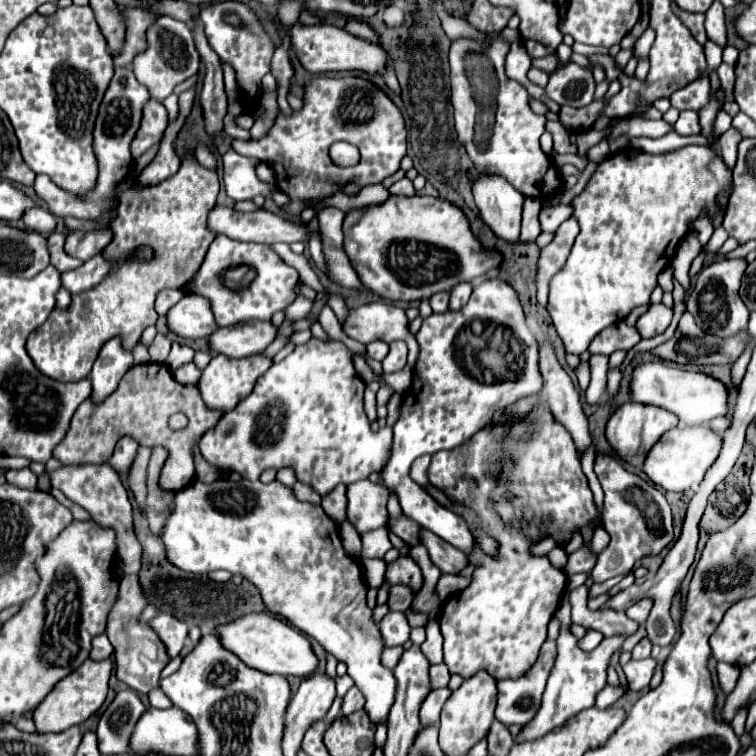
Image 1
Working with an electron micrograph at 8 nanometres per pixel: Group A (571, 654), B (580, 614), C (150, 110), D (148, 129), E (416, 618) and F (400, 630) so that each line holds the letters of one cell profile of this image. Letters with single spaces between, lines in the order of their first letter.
A
B
C D
E
F

